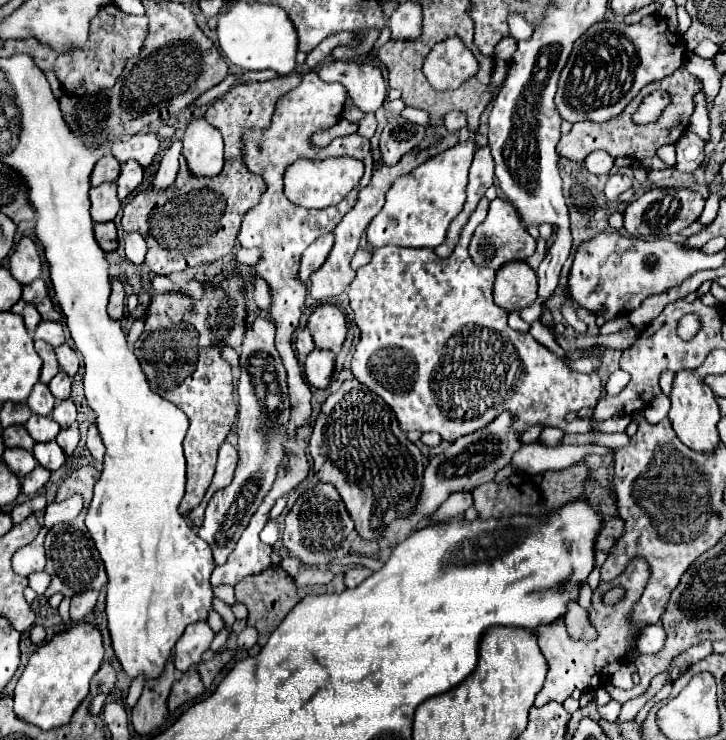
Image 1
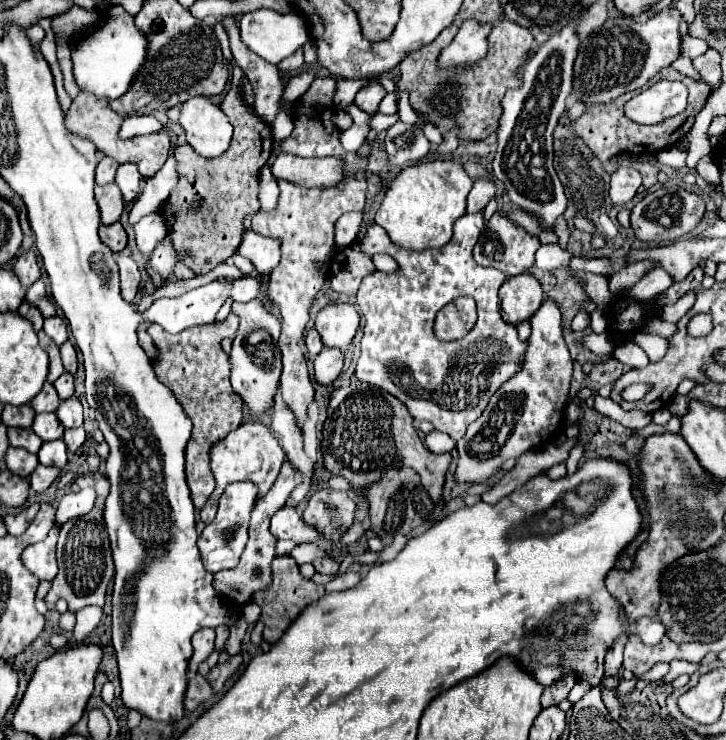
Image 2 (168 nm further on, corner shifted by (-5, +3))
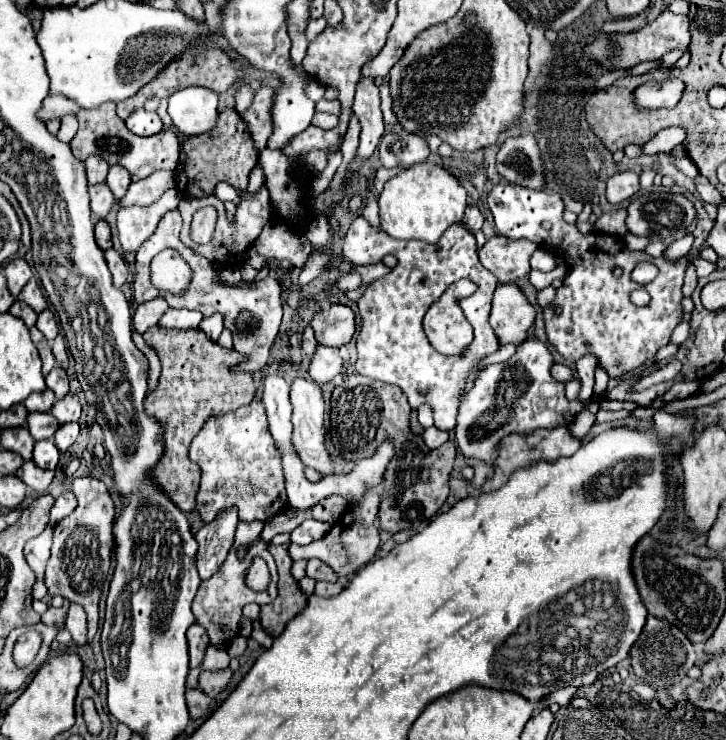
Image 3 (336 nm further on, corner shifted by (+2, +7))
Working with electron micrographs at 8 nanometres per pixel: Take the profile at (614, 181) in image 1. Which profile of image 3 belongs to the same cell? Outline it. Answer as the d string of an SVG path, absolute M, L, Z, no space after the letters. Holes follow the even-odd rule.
M620 172L608 178L606 182L606 198L610 204L620 204L632 196L636 196L640 190L638 174L634 172Z

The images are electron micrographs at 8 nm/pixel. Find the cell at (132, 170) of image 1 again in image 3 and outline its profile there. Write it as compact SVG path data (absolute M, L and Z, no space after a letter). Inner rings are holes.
M118 164L110 168L108 178L106 178L106 184L110 186L110 190L112 190L112 194L116 196L116 200L120 200L120 198L126 194L130 182L132 182L132 180L130 180L130 174L128 174L126 168L122 168L122 166L118 166Z

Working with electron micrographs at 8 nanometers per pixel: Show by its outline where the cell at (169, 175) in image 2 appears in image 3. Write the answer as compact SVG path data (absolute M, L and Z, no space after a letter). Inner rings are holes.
M166 190L162 198L152 204L152 206L130 206L118 210L118 240L122 246L124 254L134 254L144 240L148 240L160 218L168 212L174 210L180 204L178 192L176 190Z

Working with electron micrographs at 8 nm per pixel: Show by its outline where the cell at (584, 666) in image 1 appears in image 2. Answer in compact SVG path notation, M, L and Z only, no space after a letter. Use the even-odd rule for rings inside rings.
M565 674L561 676L555 686L549 686L545 688L543 696L541 696L541 706L547 708L547 706L553 706L553 704L559 704L563 698L567 698L569 690L573 688L573 684L577 682L577 676L575 674Z

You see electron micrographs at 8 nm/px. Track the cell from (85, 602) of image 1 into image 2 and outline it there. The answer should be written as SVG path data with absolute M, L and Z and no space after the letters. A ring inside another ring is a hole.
M87 606L77 612L77 624L75 624L75 640L83 640L101 620L101 608L99 606Z

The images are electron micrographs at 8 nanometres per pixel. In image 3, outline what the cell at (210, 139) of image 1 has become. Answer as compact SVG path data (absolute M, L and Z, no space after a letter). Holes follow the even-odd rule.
M184 88L170 96L172 124L188 136L210 132L218 120L218 94L210 88Z

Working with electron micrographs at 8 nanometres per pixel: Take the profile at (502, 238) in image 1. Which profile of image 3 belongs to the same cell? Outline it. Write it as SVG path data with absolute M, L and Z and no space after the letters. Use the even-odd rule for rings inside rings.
M502 236L490 238L480 250L480 262L488 268L500 284L516 282L530 272L530 256L536 246L528 240L508 240Z

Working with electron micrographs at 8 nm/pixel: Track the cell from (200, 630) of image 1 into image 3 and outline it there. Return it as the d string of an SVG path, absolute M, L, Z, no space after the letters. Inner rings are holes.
M192 624L186 632L186 638L188 638L188 650L190 650L190 668L198 668L210 644L208 634L200 624Z

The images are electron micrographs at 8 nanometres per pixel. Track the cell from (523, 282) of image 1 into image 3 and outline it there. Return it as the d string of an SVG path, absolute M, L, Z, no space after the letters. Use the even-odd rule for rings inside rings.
M498 284L492 300L490 326L502 346L520 346L534 326L536 310L516 284Z

